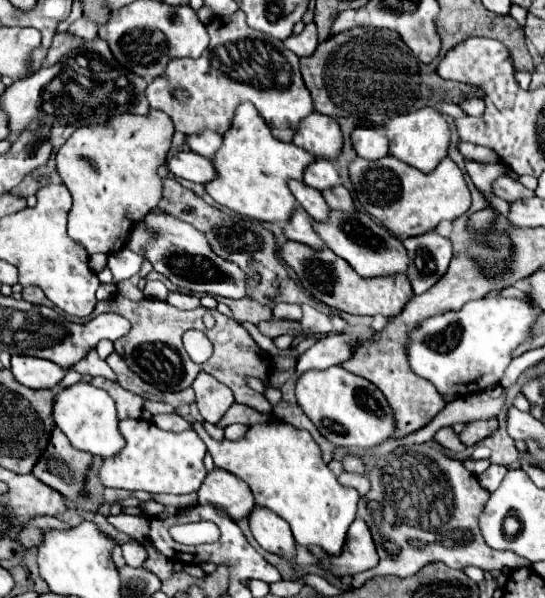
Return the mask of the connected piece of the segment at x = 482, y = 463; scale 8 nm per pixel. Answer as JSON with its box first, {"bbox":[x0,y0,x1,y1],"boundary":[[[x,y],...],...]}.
{"bbox":[464,456,488,476],"boundary":[[[468,456],[468,458],[464,458],[464,466],[466,466],[474,476],[478,476],[478,474],[482,474],[482,472],[488,468],[488,458],[486,458],[486,460],[474,460],[472,456]]]}

